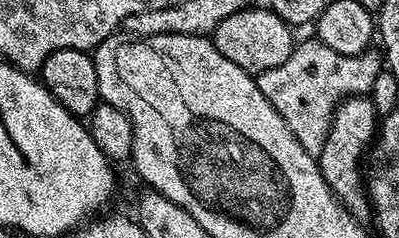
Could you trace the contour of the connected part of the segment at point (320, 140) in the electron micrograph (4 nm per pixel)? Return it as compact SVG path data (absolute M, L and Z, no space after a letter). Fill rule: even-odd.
M318 38L304 40L293 47L290 58L274 70L266 70L256 76L256 85L262 94L282 114L286 126L302 142L302 150L319 157L332 131L334 113L342 98L351 98L371 93L374 78L382 70L382 56L379 51L369 50L357 56L343 56L338 50L330 50Z

